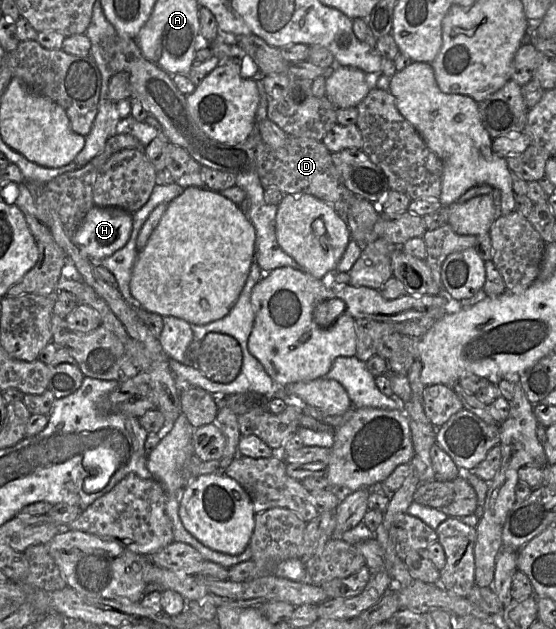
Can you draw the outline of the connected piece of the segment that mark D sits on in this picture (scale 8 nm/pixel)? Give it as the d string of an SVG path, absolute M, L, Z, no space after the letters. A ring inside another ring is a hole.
M115 33L102 37L100 47L113 75L119 72L129 75L131 97L138 99L144 109L158 120L170 143L185 149L201 166L235 175L256 171L265 190L275 187L283 194L310 194L329 204L347 223L348 210L355 194L345 185L332 160L332 153L322 141L288 135L287 143L274 149L263 141L258 133L258 124L255 124L252 133L244 141L238 144L220 143L199 128L190 114L186 96L177 89L172 75L148 61L136 39Z

